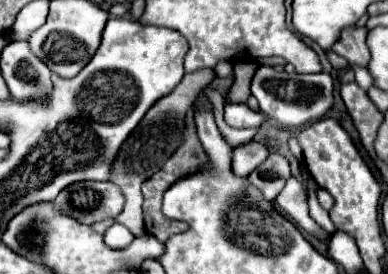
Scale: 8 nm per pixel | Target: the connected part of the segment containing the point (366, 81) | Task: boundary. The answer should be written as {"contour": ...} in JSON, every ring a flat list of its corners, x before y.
{"contour":[[350,64,350,68,352,68,354,74,356,74,356,84,358,84,360,88,368,90,368,88,372,86,372,76,368,74,368,70,362,68,362,66,352,66,352,64]]}

